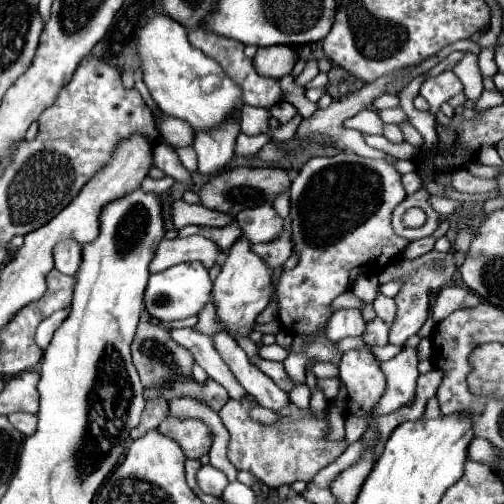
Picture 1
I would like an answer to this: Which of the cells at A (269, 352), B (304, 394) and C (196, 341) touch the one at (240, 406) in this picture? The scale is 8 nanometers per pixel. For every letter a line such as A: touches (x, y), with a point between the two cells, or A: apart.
A: apart
B: touches (300, 407)
C: touches (238, 399)

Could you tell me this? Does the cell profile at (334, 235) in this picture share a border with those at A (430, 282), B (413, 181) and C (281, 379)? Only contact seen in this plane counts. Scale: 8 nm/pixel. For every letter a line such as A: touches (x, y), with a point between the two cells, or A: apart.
A: touches (385, 265)
B: touches (403, 185)
C: touches (286, 374)

